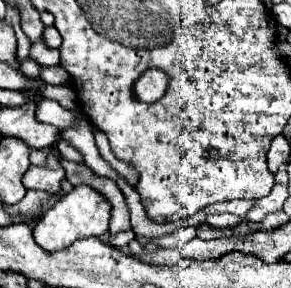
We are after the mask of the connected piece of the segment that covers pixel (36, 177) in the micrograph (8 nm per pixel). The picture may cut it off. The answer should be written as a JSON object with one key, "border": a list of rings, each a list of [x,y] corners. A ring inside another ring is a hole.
{"border":[[[51,152],[47,158],[45,166],[31,166],[25,176],[23,184],[27,188],[35,190],[45,190],[45,192],[59,192],[61,190],[61,180],[65,178],[65,168],[61,166],[58,155]]]}

